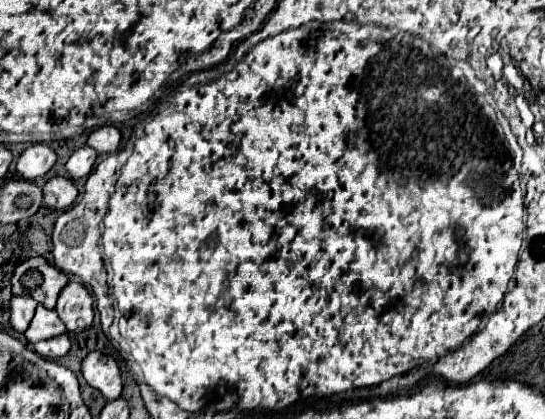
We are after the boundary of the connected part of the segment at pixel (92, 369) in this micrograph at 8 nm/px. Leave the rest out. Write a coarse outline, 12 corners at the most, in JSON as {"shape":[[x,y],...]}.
{"shape":[[90,352],[82,360],[88,386],[106,400],[122,392],[112,356]]}

